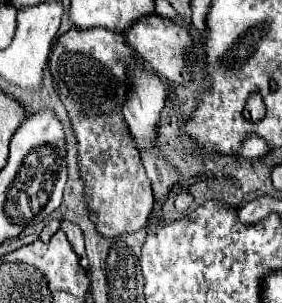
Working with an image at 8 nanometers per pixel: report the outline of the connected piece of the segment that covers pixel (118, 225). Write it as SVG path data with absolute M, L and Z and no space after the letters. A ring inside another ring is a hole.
M72 27L58 37L50 53L50 75L54 79L54 89L72 117L78 139L80 173L86 183L90 215L96 223L96 231L104 237L142 229L152 211L152 187L122 117L130 59L132 51L124 37L102 27L88 31Z

